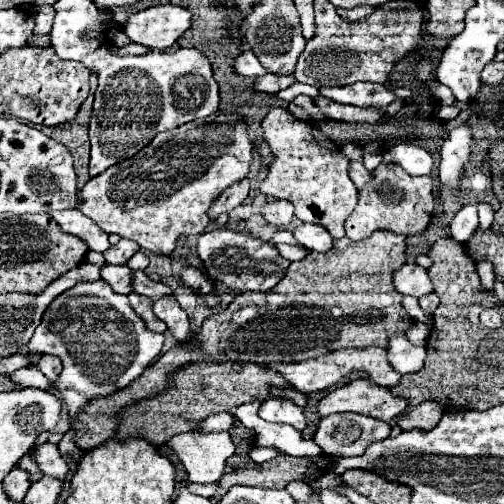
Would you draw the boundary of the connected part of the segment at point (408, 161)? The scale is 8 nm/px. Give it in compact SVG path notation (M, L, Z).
M404 142L404 144L396 144L394 148L383 151L383 160L385 164L398 164L402 166L410 176L422 176L422 174L430 174L432 166L434 166L434 160L432 156L412 144L412 142Z

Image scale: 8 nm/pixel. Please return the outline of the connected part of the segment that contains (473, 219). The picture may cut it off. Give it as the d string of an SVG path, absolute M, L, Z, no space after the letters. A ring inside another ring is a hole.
M464 206L456 212L450 222L450 236L458 242L466 242L466 236L472 236L474 228L478 226L478 212L476 206Z

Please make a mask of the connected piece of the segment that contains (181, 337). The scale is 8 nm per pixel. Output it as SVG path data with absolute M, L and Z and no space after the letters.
M174 294L154 298L154 308L152 310L162 322L166 322L168 330L174 334L174 338L178 342L188 342L188 340L194 338L194 334L188 330L188 314L180 308Z

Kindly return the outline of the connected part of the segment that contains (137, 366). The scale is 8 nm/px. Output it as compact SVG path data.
M104 280L76 284L56 296L27 344L31 352L58 356L64 366L62 374L56 382L51 382L45 381L39 371L34 371L34 384L24 387L49 391L50 386L58 386L70 422L74 424L78 412L82 412L92 398L110 396L110 392L122 390L134 382L144 368L158 358L162 344L164 336L150 332L144 320L130 308L128 298L116 294Z

